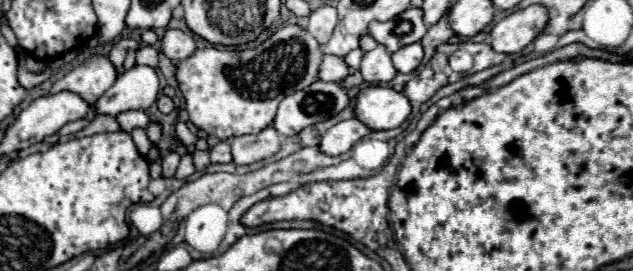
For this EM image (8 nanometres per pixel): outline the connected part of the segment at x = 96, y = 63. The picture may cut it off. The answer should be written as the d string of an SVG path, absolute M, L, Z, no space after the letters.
M94 53L84 63L70 69L62 79L58 79L52 85L50 93L58 93L64 89L74 91L92 105L106 89L114 85L114 81L116 81L116 69L108 59L108 55Z

